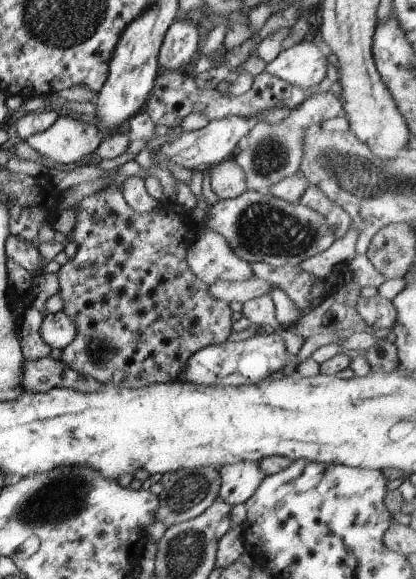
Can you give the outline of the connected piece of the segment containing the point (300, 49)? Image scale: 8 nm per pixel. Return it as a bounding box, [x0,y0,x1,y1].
[263,41,326,89]

